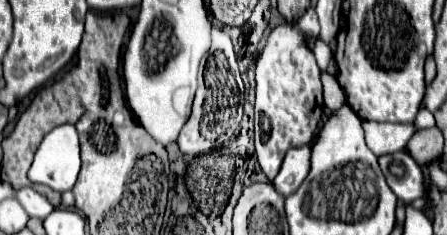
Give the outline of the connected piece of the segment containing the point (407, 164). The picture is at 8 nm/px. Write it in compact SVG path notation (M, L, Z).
M407 151L381 155L379 167L381 167L391 191L401 201L413 203L413 207L417 209L423 209L426 206L427 199L419 198L425 189L423 187L423 171Z

